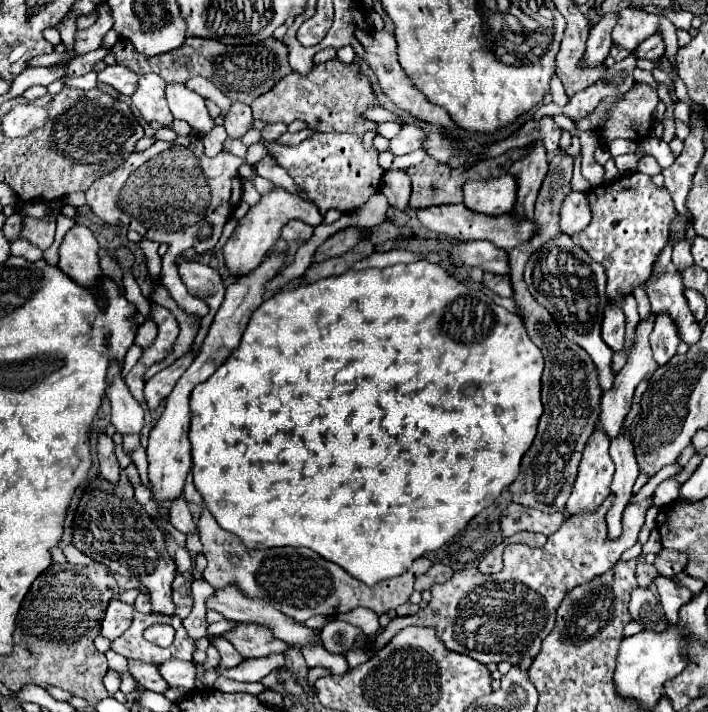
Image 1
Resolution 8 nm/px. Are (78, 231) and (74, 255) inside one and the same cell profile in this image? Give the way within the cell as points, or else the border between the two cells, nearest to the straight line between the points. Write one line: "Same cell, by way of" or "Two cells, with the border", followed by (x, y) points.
Same cell, by way of (82, 246)

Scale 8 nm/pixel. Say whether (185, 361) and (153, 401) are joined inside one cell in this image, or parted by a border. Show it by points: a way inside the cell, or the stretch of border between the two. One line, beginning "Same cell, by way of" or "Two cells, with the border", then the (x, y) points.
Same cell, by way of (151, 392)

